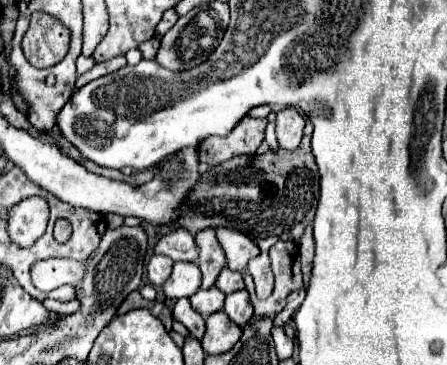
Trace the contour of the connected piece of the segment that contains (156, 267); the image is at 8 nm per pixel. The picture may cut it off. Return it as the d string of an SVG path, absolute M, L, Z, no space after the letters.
M154 254L146 266L146 272L148 272L148 282L154 284L154 286L162 286L168 278L170 278L170 272L172 272L172 260L168 256L158 256Z

